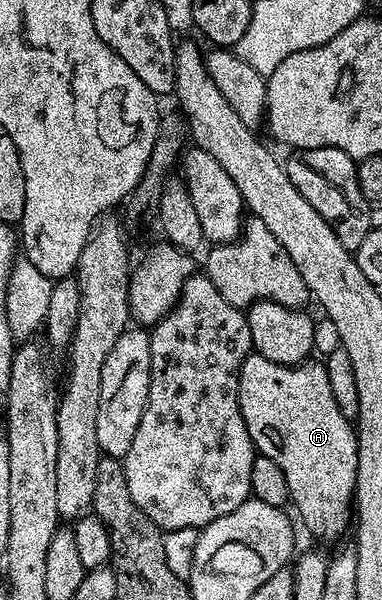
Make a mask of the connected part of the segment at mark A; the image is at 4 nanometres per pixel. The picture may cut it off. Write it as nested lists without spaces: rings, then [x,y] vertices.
[[[248,353],[239,372],[239,406],[256,450],[281,467],[285,483],[289,483],[290,504],[295,504],[304,527],[315,537],[335,541],[346,529],[348,532],[353,521],[359,439],[356,426],[341,415],[337,399],[333,399],[326,364],[315,360],[319,359],[308,359],[300,365],[282,365],[265,359],[260,353]]]

